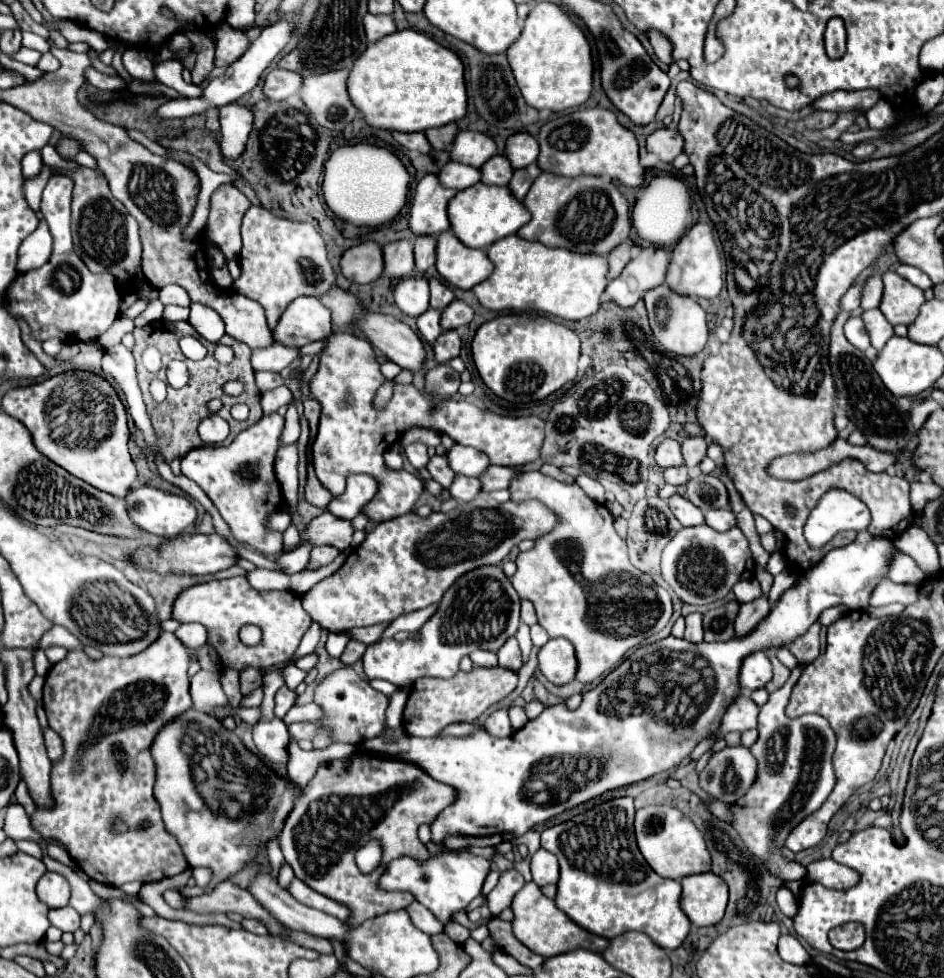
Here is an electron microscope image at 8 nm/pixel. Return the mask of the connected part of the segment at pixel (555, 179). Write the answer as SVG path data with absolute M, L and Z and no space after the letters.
M542 173L530 187L528 195L524 197L524 207L532 215L532 219L518 231L518 235L526 241L538 241L548 247L564 247L572 253L596 253L606 257L614 247L624 243L630 233L630 207L626 197L614 187L608 179L598 177L578 177L578 179L566 179L560 175Z

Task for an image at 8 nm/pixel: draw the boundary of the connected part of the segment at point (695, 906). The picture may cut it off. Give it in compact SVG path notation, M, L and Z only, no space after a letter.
M712 871L696 873L680 879L680 909L698 927L710 927L724 915L728 903L728 887L722 877Z

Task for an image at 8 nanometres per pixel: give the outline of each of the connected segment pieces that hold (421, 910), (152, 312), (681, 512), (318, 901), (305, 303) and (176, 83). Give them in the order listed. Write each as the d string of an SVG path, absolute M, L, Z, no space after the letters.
M412 901L406 907L406 913L410 915L410 921L414 923L414 927L424 931L426 935L436 935L436 933L444 931L444 925L438 923L438 919L434 919L434 915L424 905L420 905L418 901Z
M156 301L156 303L148 305L148 307L134 319L134 325L136 325L136 327L144 327L144 325L160 319L160 317L162 317L162 311L164 311L164 305L162 305L160 301Z
M672 495L668 499L668 505L672 509L672 513L676 515L676 519L680 519L680 523L686 527L692 527L692 525L702 525L704 523L704 513L694 505L690 503L684 495Z
M296 877L288 885L288 893L300 903L312 907L312 909L318 909L318 911L331 914L341 921L348 919L348 915L350 915L350 911L346 907L342 907L340 903L336 903L336 901L332 901L332 899L328 899L328 897L316 893L316 891L312 891L306 883L302 883Z
M298 297L282 313L272 333L274 343L284 347L302 347L320 341L332 333L330 311L320 307L314 297Z
M167 60L154 63L154 74L157 81L176 89L185 97L200 97L202 89L194 84L188 84L182 77L183 65L177 60Z

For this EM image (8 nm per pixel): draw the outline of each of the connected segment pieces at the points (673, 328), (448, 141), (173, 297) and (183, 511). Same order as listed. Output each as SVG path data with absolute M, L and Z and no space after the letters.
M666 285L656 287L648 293L648 309L652 309L652 331L658 343L676 355L698 355L704 345L708 343L708 325L706 325L706 313L694 299L684 299L682 295L674 295Z
M448 123L448 125L442 125L442 127L436 127L436 129L426 129L424 135L428 137L430 145L434 149L444 149L448 151L452 147L452 141L456 137L456 123Z
M168 285L164 289L160 289L160 301L164 305L178 305L178 307L188 307L190 299L186 295L186 291L182 287L176 285Z
M154 487L132 489L124 499L126 499L126 509L128 509L130 521L136 527L140 527L142 531L152 533L152 535L178 537L178 535L184 533L184 529L188 529L196 521L196 509L186 497L164 493L164 491L154 489Z

